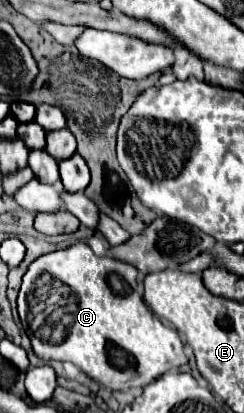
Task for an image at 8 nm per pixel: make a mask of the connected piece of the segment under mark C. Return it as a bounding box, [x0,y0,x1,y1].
[17,242,187,390]

